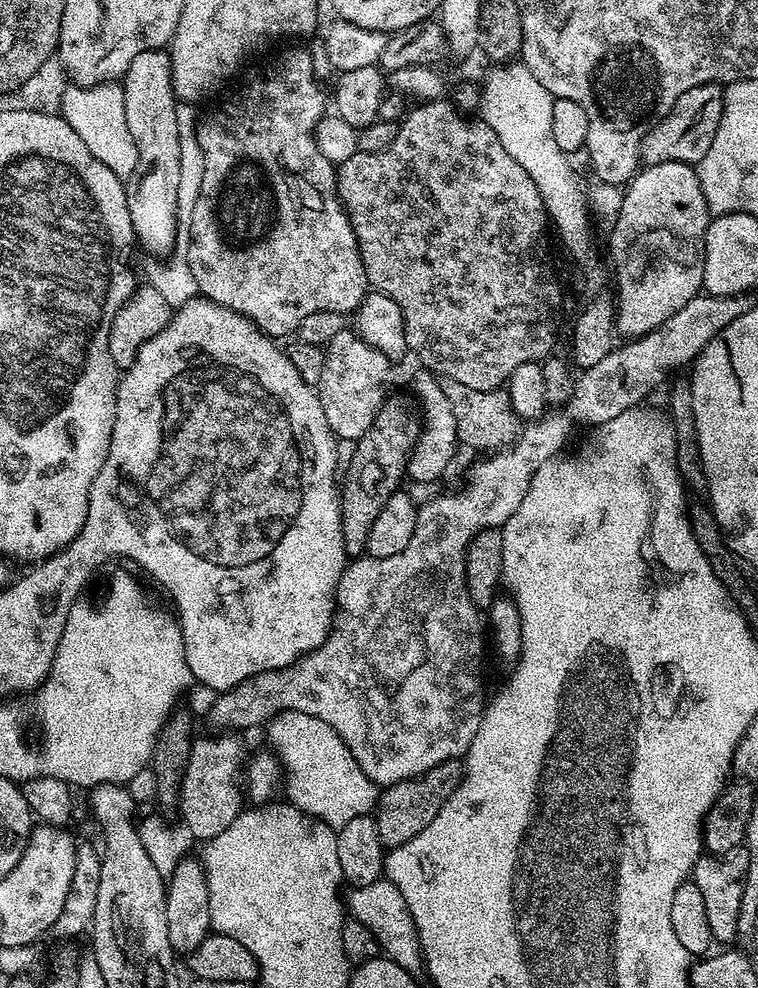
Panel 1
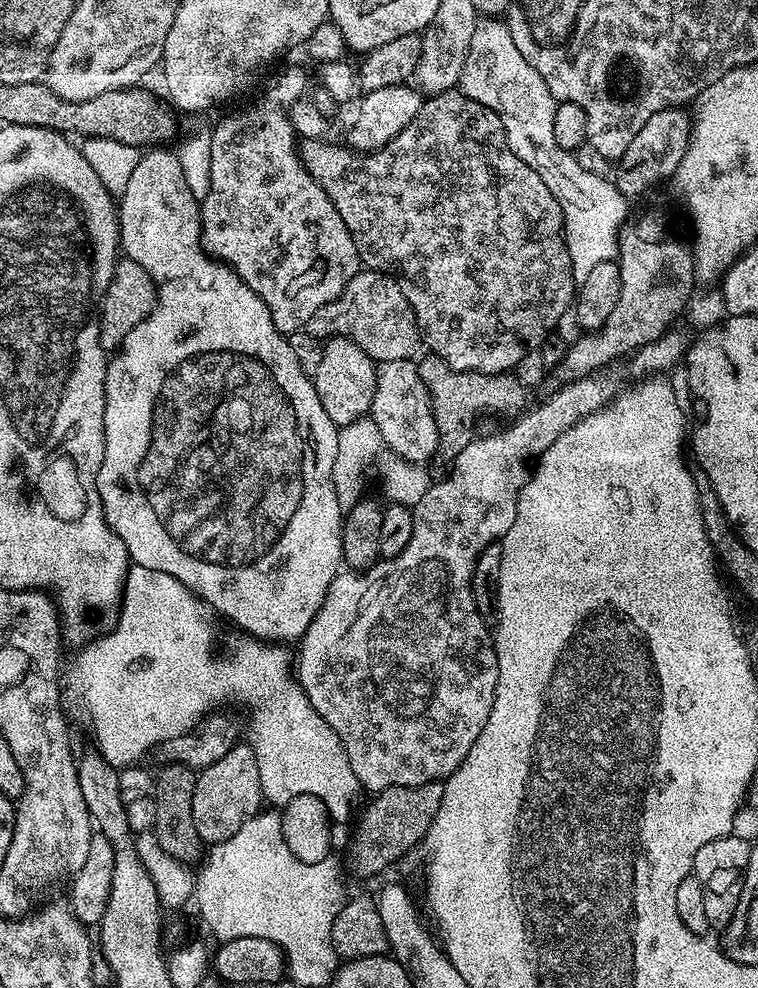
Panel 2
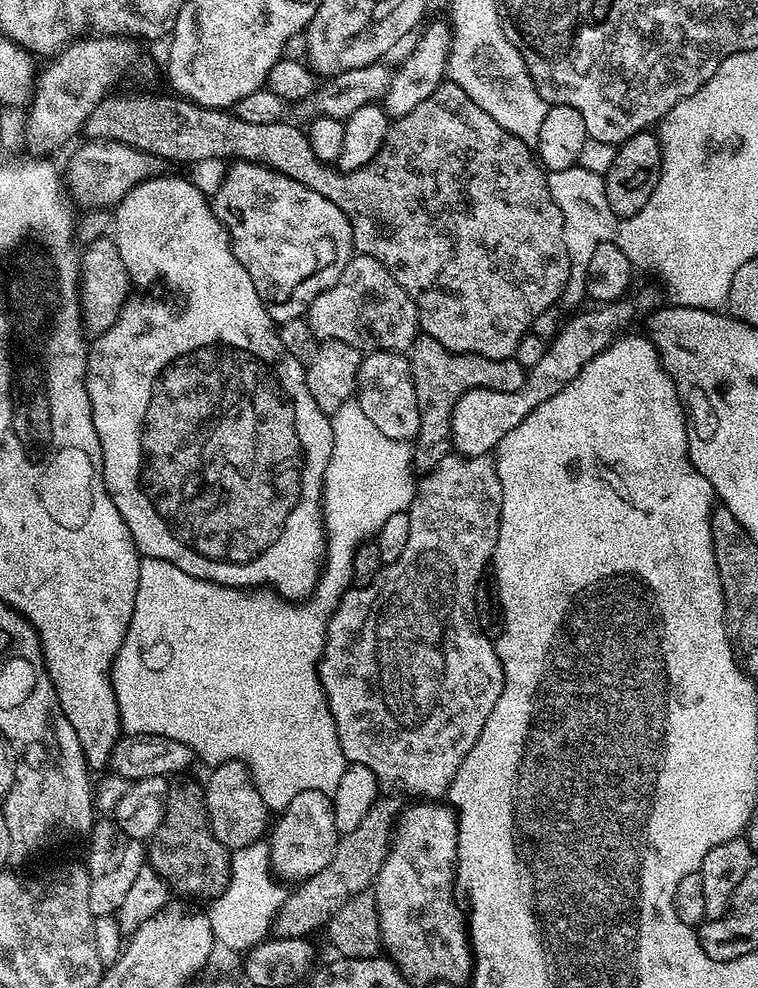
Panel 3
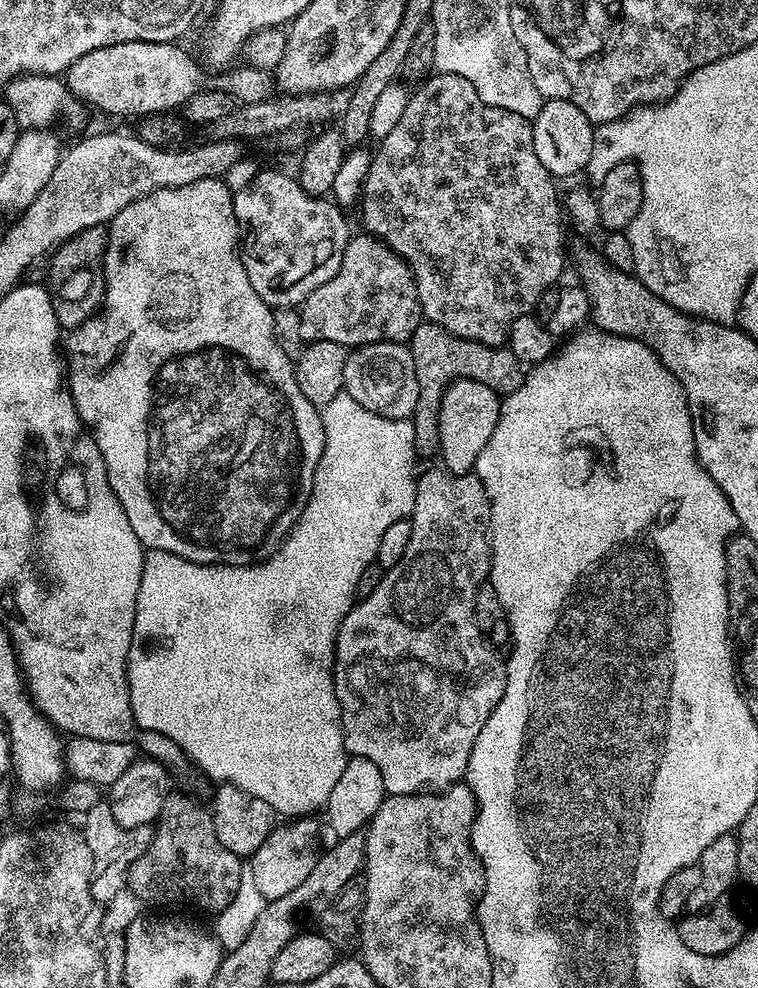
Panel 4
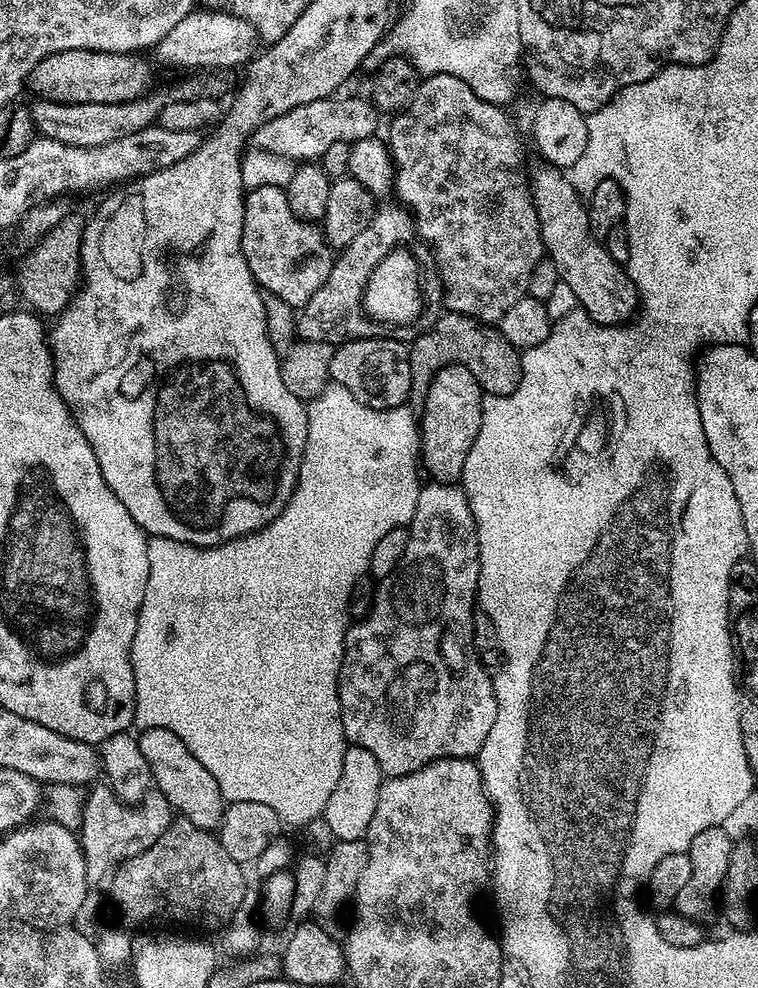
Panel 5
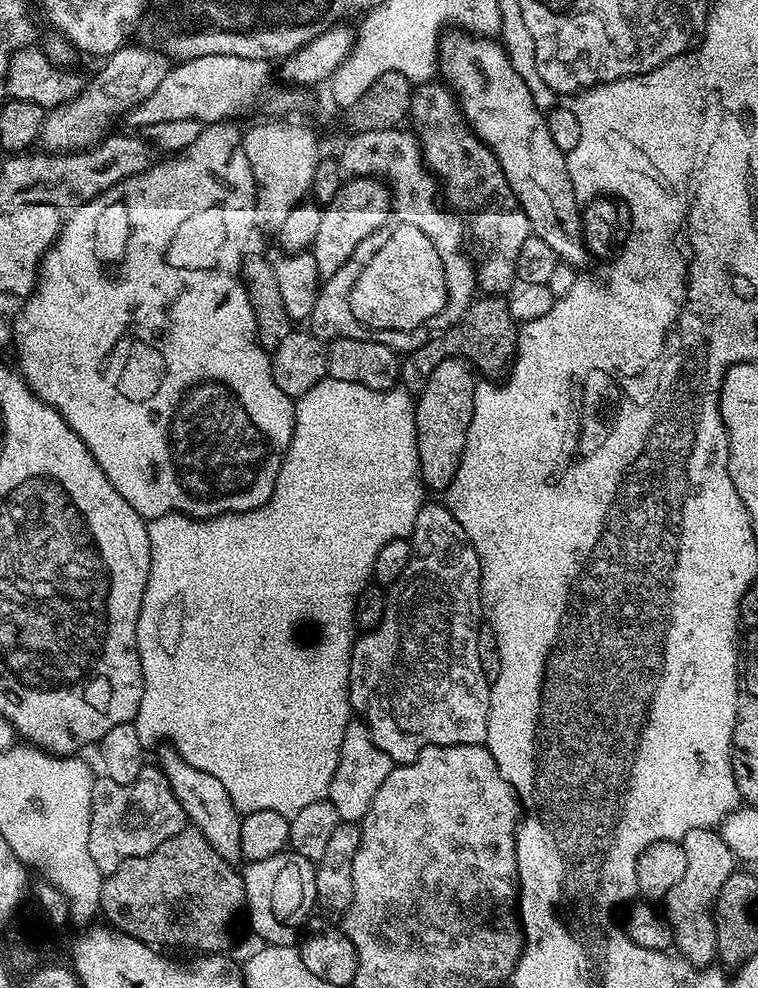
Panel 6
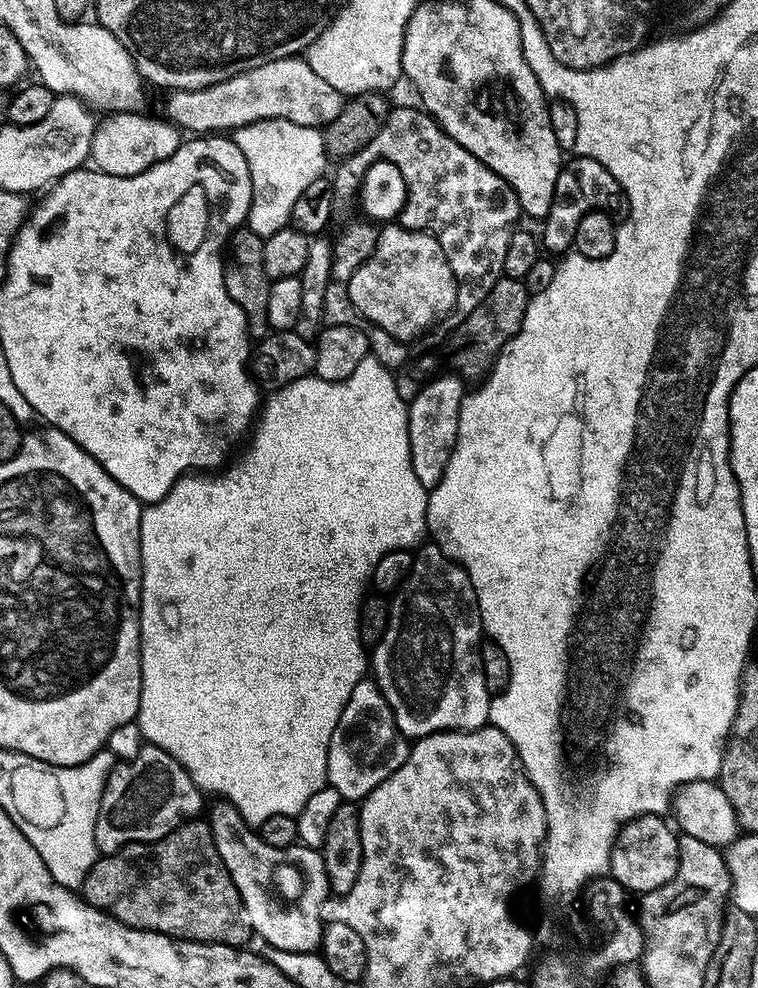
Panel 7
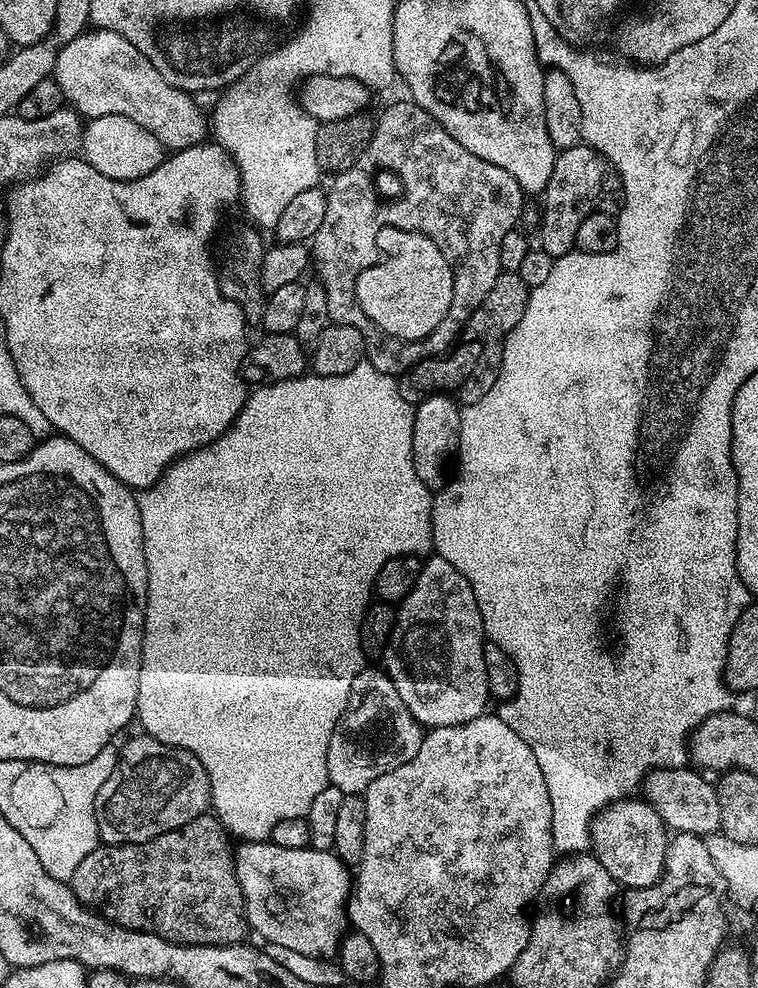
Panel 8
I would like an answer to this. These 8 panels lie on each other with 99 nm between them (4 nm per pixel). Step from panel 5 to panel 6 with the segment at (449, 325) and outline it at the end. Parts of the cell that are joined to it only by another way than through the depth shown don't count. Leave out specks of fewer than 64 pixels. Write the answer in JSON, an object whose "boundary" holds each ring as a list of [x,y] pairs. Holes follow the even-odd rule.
{"boundary":[[[490,295],[473,299],[471,306],[463,309],[461,316],[464,317],[441,340],[436,340],[433,344],[424,344],[421,348],[413,347],[400,360],[398,380],[404,391],[409,394],[418,394],[422,391],[434,366],[441,364],[445,358],[459,358],[477,369],[500,368],[504,363],[505,367],[516,355],[518,324],[509,305],[505,301],[504,305],[502,301],[503,299]]]}

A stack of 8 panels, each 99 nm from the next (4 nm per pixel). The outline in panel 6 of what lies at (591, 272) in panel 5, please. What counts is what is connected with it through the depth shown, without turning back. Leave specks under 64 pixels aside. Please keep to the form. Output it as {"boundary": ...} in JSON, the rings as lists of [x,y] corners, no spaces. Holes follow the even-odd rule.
{"boundary":[[[463,31],[452,32],[441,39],[438,45],[438,72],[443,83],[450,89],[451,95],[460,106],[460,113],[472,128],[472,132],[494,154],[502,174],[516,195],[517,205],[526,214],[532,227],[532,235],[542,238],[554,250],[557,257],[565,264],[571,264],[576,270],[582,269],[584,263],[590,260],[590,255],[584,246],[580,234],[581,201],[578,193],[570,182],[570,170],[565,149],[550,138],[548,117],[537,108],[526,82],[518,78],[514,66],[510,62],[507,51],[492,38],[473,38]]]}

